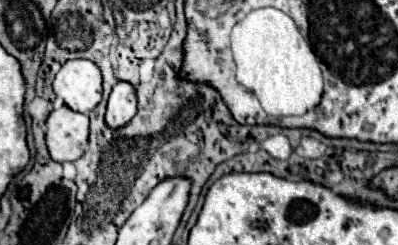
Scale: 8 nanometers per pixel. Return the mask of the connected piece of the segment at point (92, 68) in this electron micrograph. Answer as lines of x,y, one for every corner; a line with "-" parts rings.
89,59
67,61
55,75
53,91
71,111
89,113
103,97
101,71

